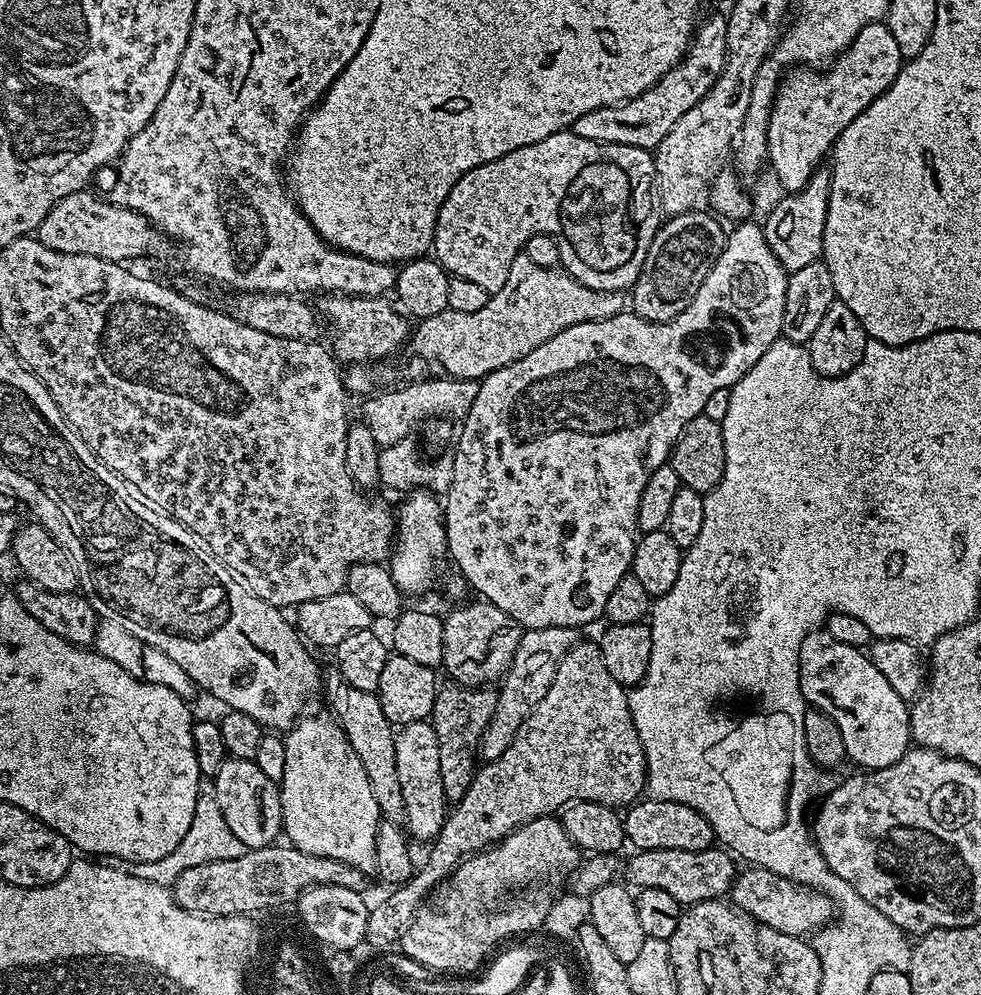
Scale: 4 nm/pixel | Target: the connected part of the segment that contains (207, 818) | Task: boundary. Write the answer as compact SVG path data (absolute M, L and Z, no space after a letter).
M204 792L201 793L198 802L195 803L194 817L190 829L186 832L186 836L182 838L182 842L170 854L166 854L165 858L160 858L155 862L136 863L133 860L119 860L116 867L123 873L130 874L131 877L142 878L143 881L168 888L175 883L182 872L189 870L189 868L210 861L234 859L245 851L244 844L236 839L234 832L230 830L230 826L226 825L215 795Z

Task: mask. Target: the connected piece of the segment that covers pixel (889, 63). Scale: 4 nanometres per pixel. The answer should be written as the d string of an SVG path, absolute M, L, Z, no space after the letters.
M881 22L863 28L851 46L823 70L796 66L784 73L776 87L768 123L767 163L770 168L772 164L772 172L785 193L802 190L810 182L823 161L820 159L831 153L842 130L892 85L901 67L898 42L894 42L887 23Z

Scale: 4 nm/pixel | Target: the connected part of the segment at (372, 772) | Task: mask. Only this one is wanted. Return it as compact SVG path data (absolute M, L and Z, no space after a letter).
M335 670L329 671L323 681L322 688L332 699L330 712L339 720L340 728L348 735L350 746L354 746L354 754L362 761L366 770L366 778L370 778L370 790L374 790L374 802L378 802L378 810L385 820L397 822L404 819L404 803L402 790L398 786L398 770L396 769L396 732L393 724L382 714L380 700L374 692L358 690L350 686L346 678Z

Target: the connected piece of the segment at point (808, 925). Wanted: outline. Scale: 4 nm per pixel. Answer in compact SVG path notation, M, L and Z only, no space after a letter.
M748 866L745 869L732 883L730 900L741 912L750 914L758 922L782 934L804 938L819 932L833 919L834 905L825 892L817 892L807 884L799 884L782 874L774 874L774 870L769 868Z

